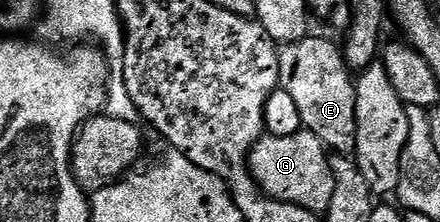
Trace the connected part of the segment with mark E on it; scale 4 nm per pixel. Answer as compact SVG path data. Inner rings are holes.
M310 35L301 41L284 46L279 56L281 85L285 94L293 100L293 106L297 108L300 124L308 132L314 133L334 154L335 152L341 153L337 155L352 154L357 148L357 87L354 74L345 63L344 52L338 46L336 49L327 38Z

